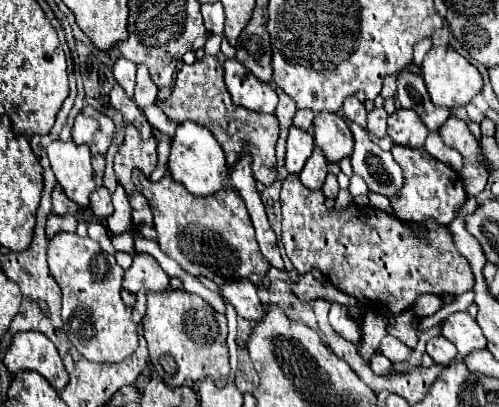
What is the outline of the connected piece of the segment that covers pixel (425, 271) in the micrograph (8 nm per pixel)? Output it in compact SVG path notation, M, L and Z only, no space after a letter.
M287 175L281 187L281 223L283 233L281 241L285 247L285 253L293 267L299 273L309 273L311 267L317 267L331 285L335 285L339 291L355 297L359 303L363 303L367 309L389 315L399 315L407 311L407 307L413 307L417 297L423 293L433 295L461 295L467 293L473 287L473 273L467 265L467 259L455 249L453 235L447 225L441 225L433 219L425 221L427 235L425 239L411 233L403 221L397 217L387 215L381 209L373 207L361 207L351 203L345 209L327 209L325 207L325 195L321 191L307 189L297 175Z

